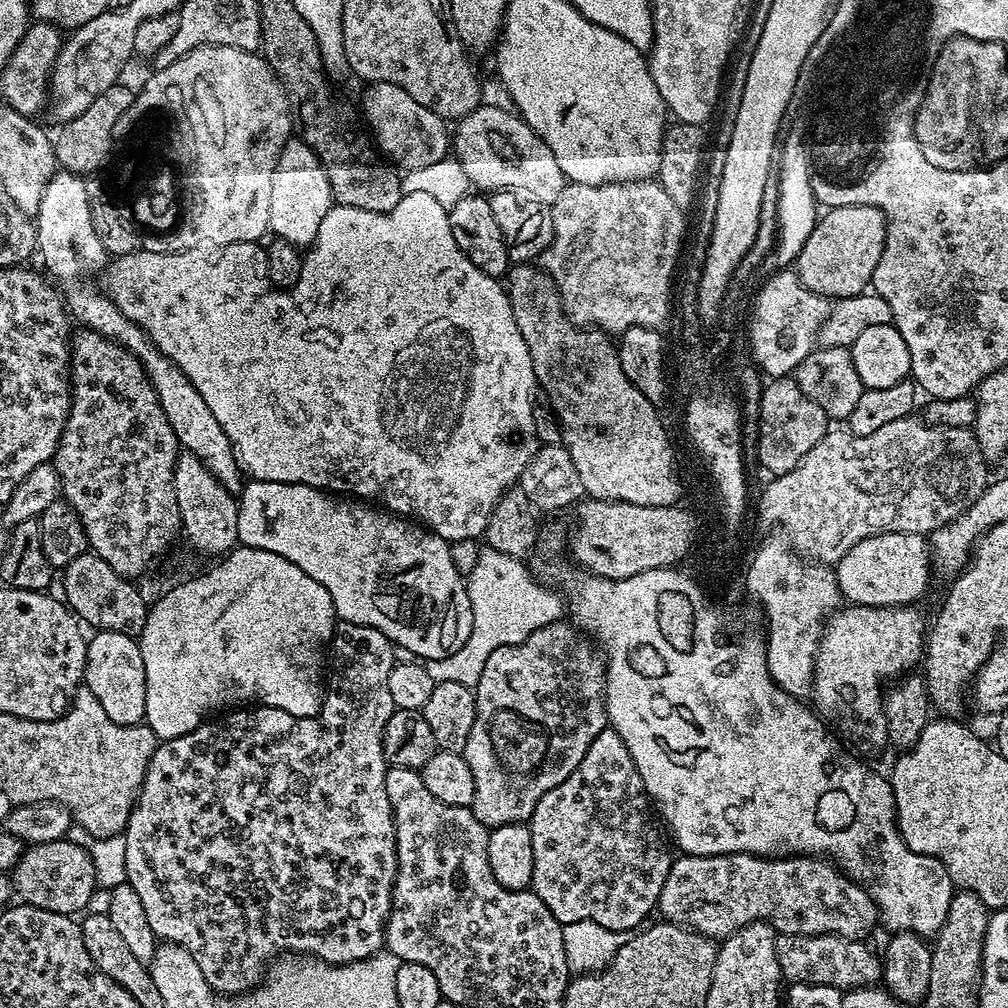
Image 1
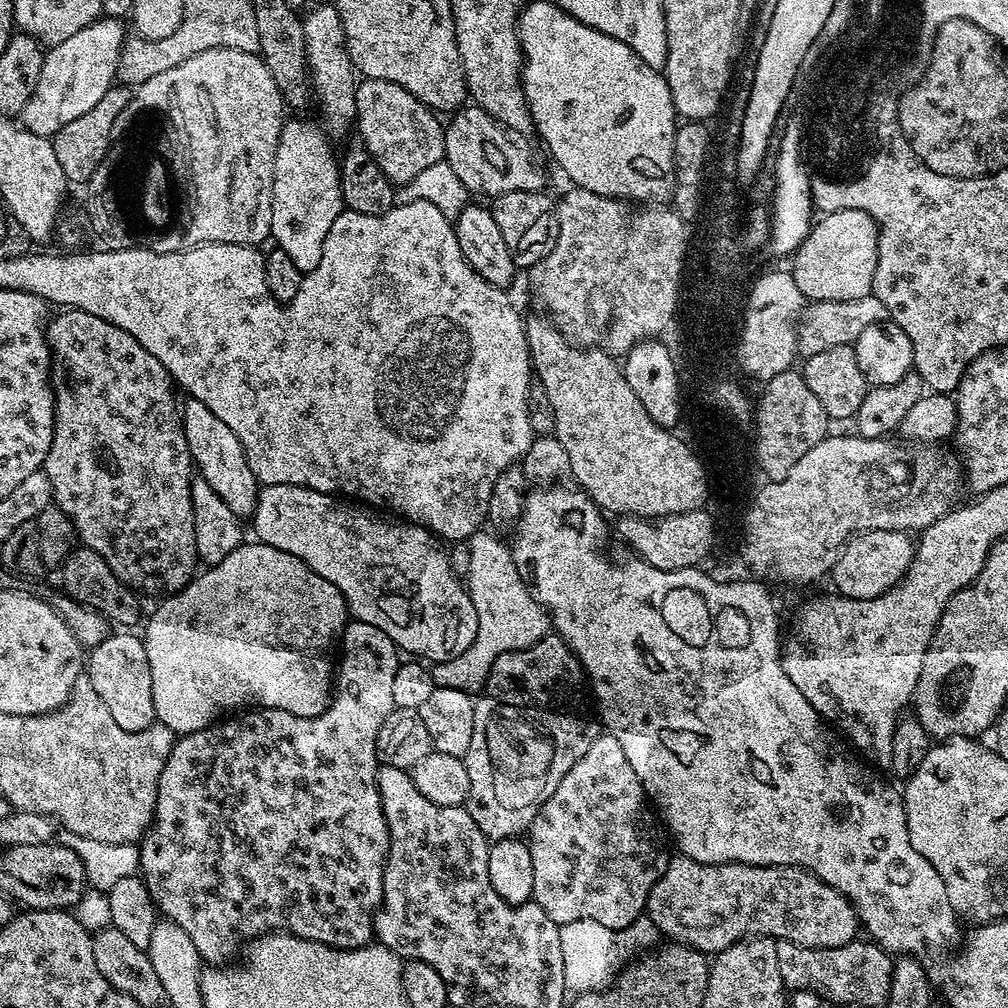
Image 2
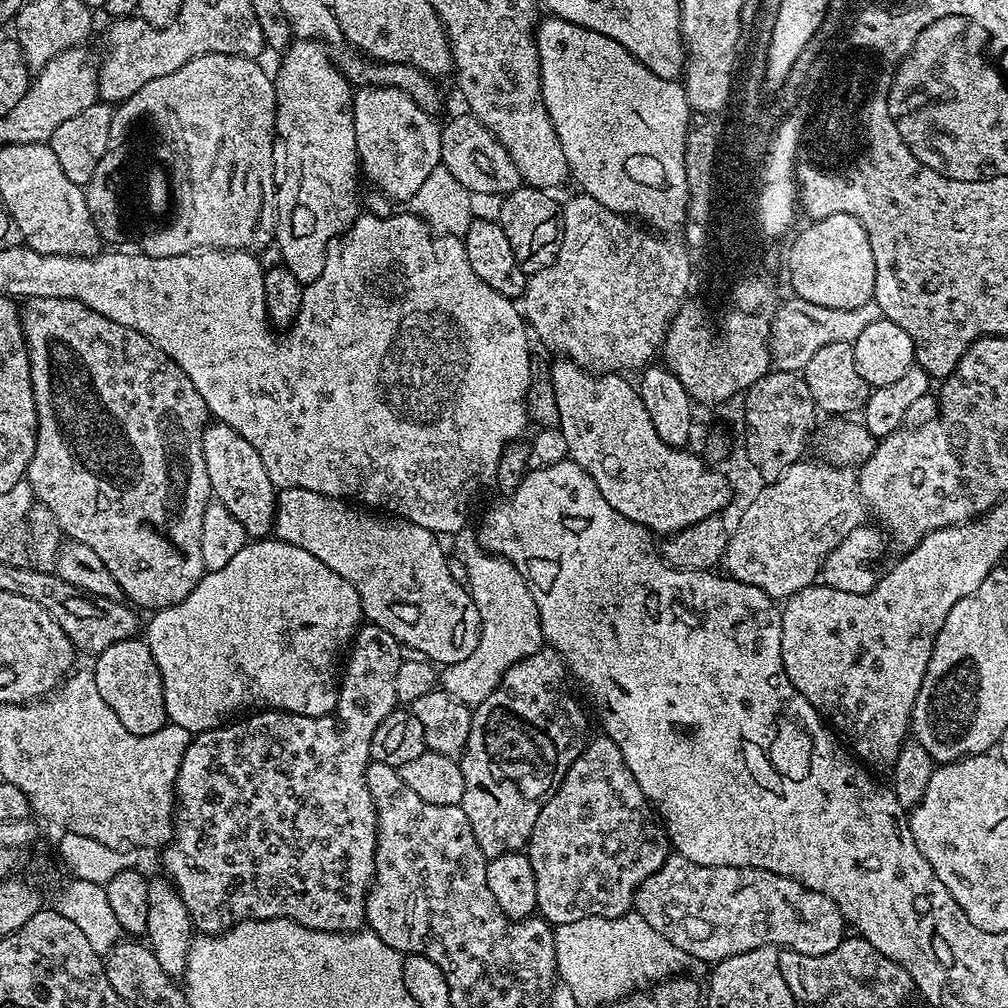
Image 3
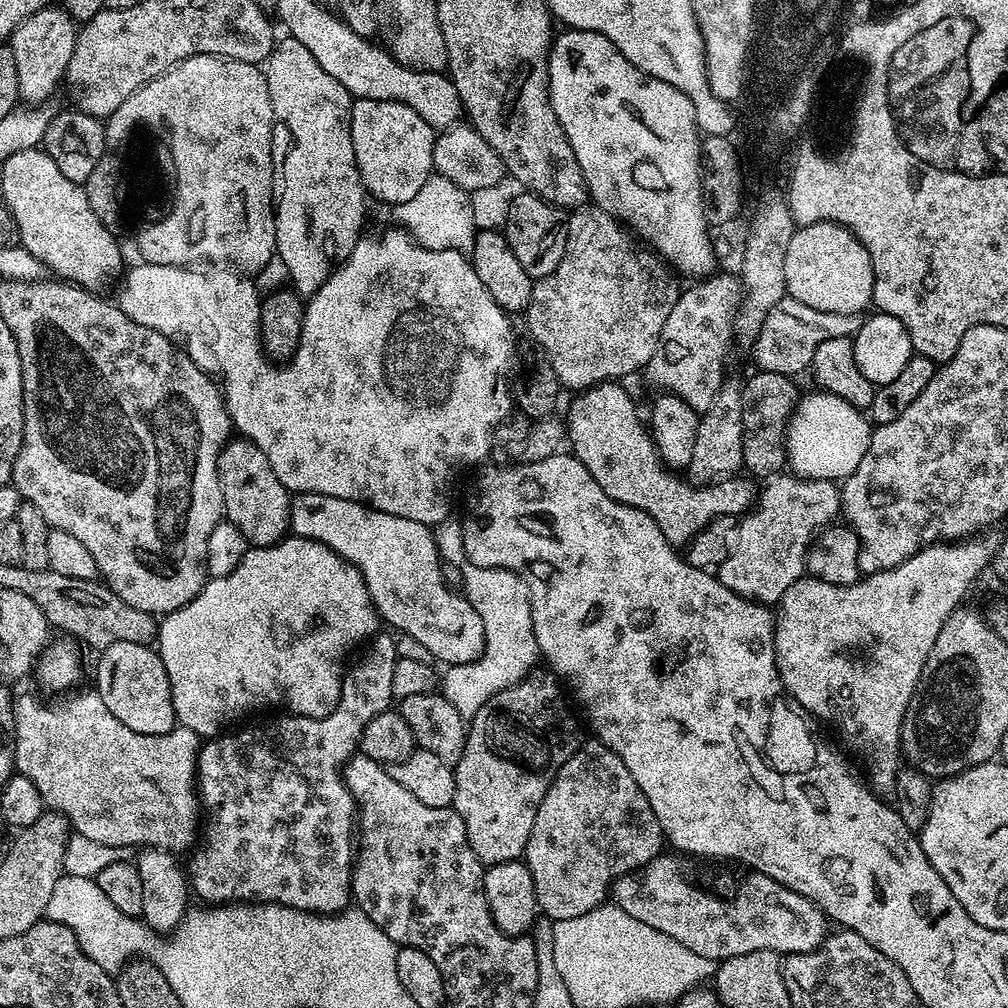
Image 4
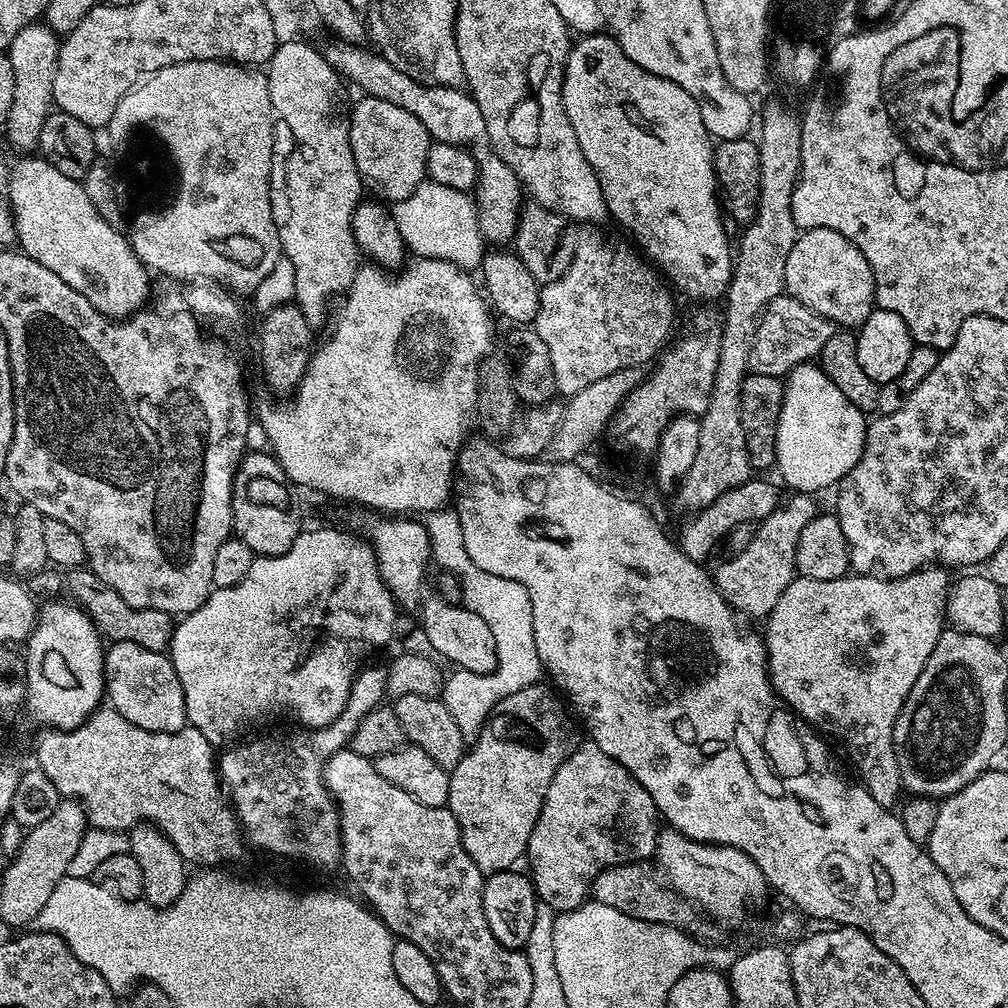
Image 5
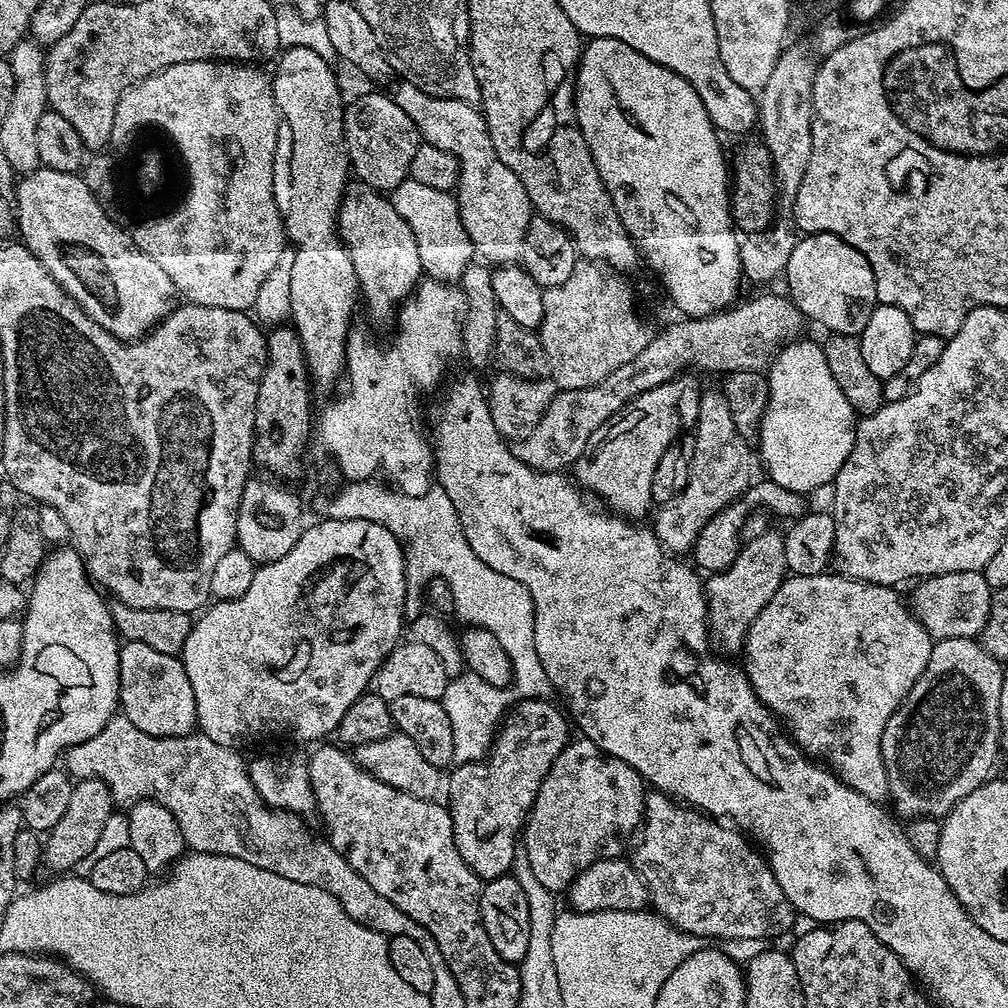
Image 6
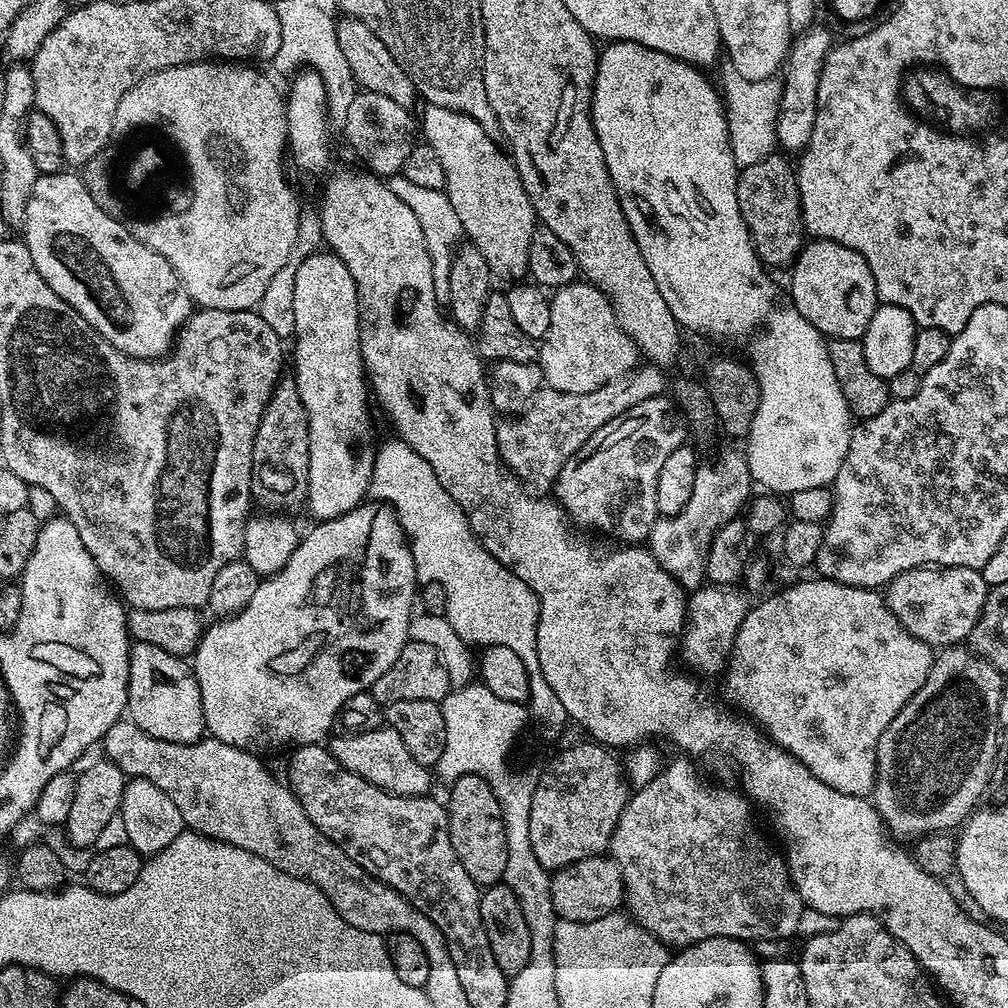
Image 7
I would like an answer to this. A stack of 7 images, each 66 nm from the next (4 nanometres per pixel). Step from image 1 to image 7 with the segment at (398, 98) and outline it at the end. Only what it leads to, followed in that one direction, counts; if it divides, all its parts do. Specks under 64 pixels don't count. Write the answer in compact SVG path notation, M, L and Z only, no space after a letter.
M357 91L354 102L350 102L342 135L356 151L357 158L361 160L359 163L373 176L387 178L403 169L406 157L418 140L418 124L414 116L412 120L412 114L409 109L398 106L398 102L377 92Z

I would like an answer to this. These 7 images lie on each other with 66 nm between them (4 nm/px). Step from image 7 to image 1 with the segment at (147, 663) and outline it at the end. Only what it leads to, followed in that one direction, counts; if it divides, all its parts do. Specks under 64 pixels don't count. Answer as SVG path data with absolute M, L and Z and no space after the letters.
M97 631L96 637L88 640L88 653L84 667L83 683L98 698L98 706L106 710L106 718L110 722L118 722L122 726L139 724L146 714L146 666L142 662L142 650L139 643L126 633Z

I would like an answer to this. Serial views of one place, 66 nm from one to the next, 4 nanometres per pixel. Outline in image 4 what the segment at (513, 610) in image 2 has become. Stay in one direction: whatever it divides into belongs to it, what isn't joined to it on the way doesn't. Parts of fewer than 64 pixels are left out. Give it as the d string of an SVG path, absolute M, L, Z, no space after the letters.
M449 518L434 528L441 561L460 567L464 579L463 595L468 597L470 603L475 600L482 602L482 612L478 612L478 618L482 618L484 634L502 634L502 686L516 684L538 664L528 587L526 582L522 582L522 578L515 576L513 572L501 568L474 566L469 562L462 542L462 527L454 521L455 519Z

